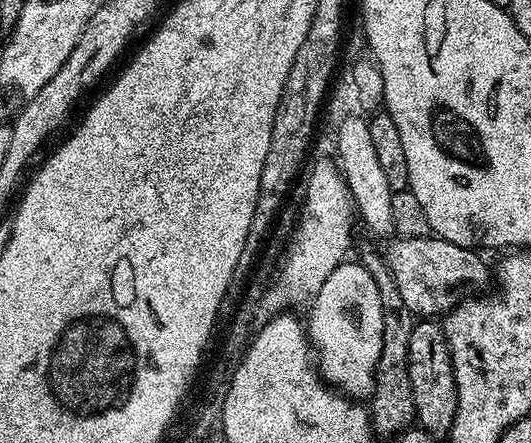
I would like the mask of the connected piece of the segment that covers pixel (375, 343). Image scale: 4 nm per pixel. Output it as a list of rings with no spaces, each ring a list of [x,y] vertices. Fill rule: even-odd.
[[[351,262],[339,264],[326,277],[324,284],[315,293],[315,296],[316,305],[313,306],[308,320],[306,319],[306,327],[315,351],[318,353],[318,368],[323,379],[349,397],[371,397],[376,375],[376,363],[380,357],[380,347],[382,346],[385,310],[382,298],[378,294],[378,286],[374,282],[370,270],[366,270],[363,263],[360,262],[356,262],[356,264],[351,264]]]

